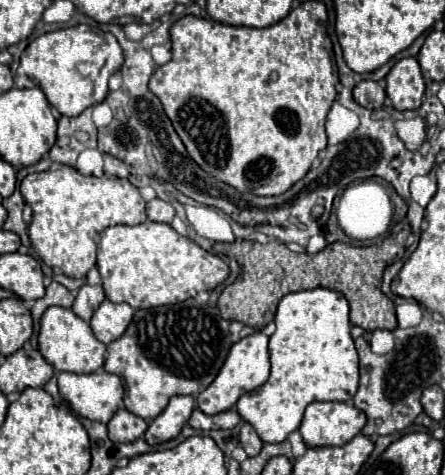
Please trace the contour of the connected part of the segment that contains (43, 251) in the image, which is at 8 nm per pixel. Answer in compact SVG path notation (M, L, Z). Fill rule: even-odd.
M59 165L55 171L27 175L19 187L23 199L33 209L29 239L41 261L69 277L81 279L95 267L99 235L109 225L139 225L147 219L145 201L127 179L85 177L75 167Z

